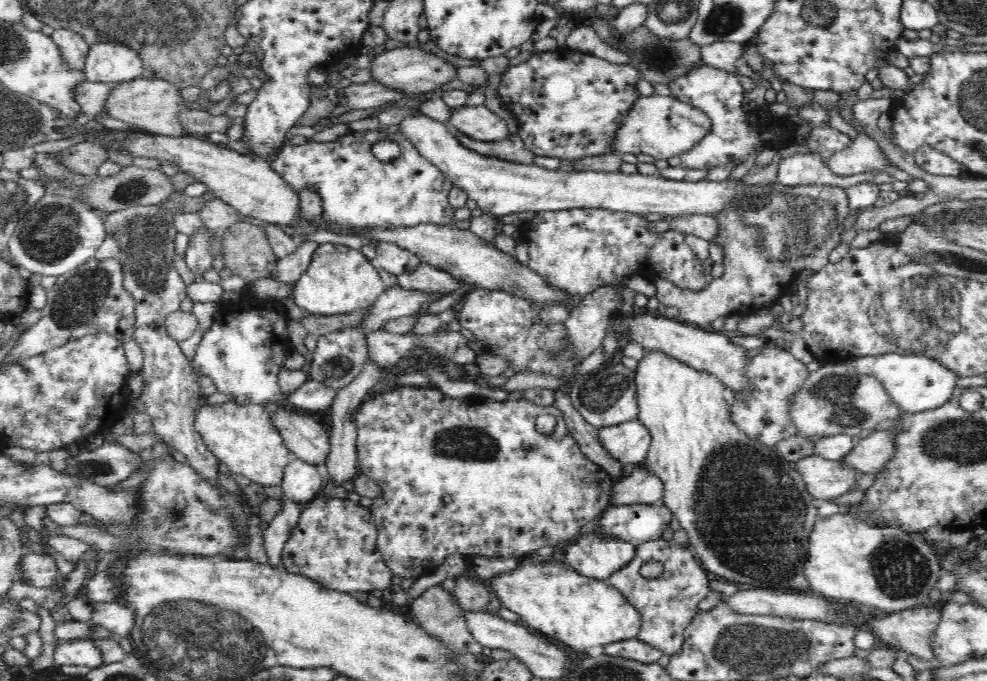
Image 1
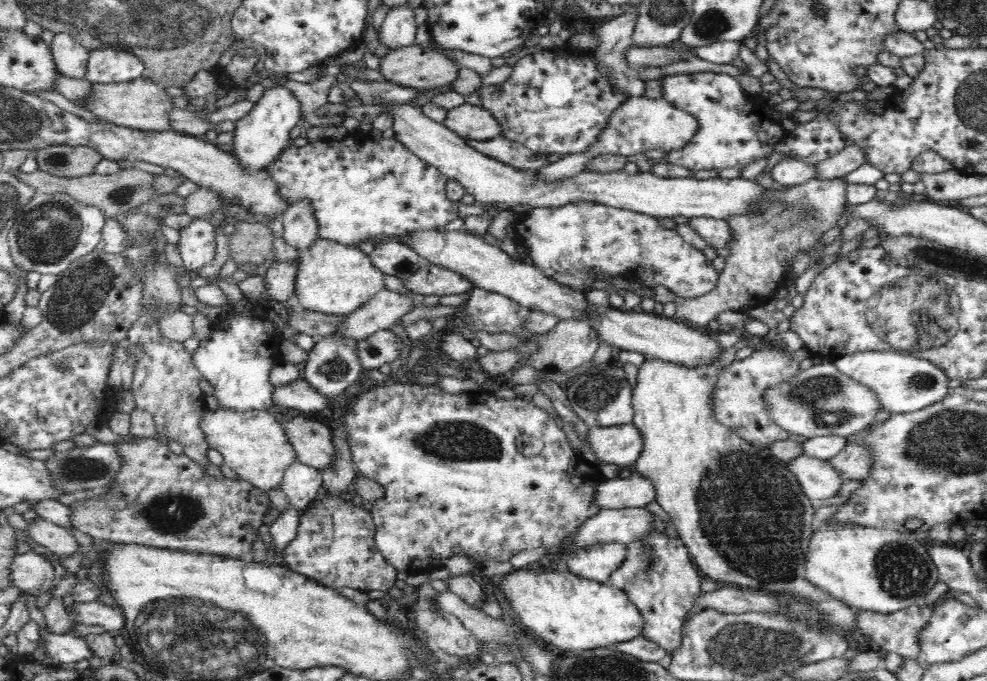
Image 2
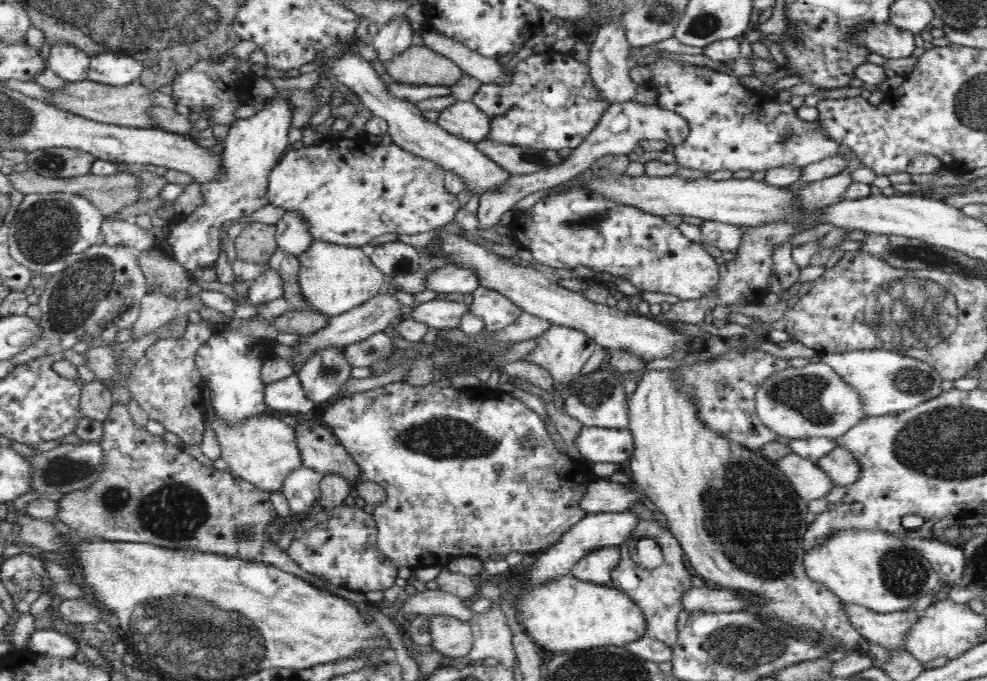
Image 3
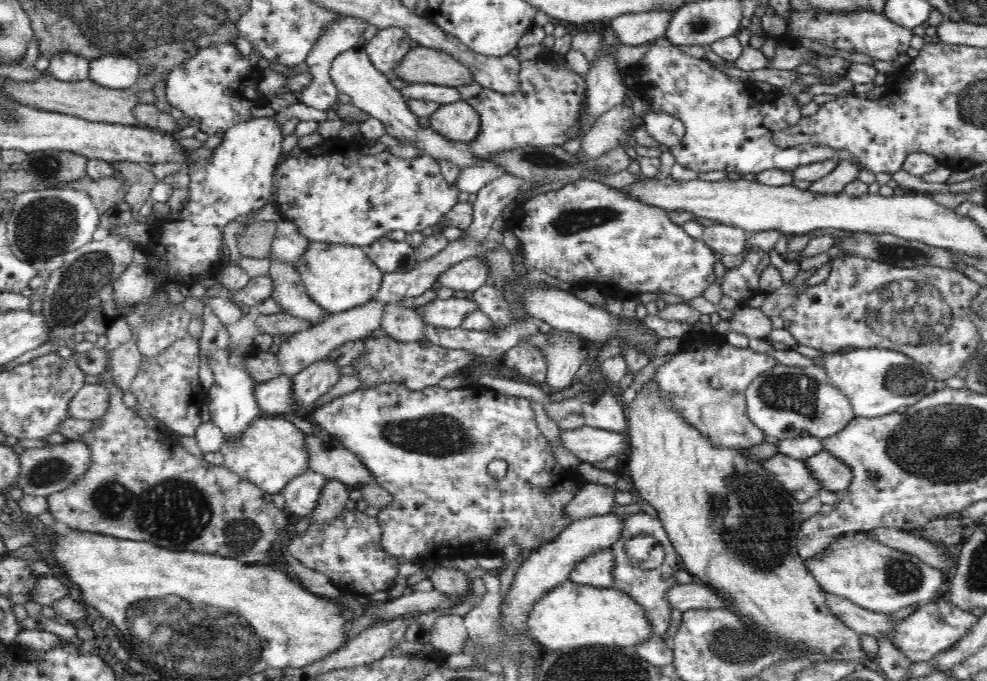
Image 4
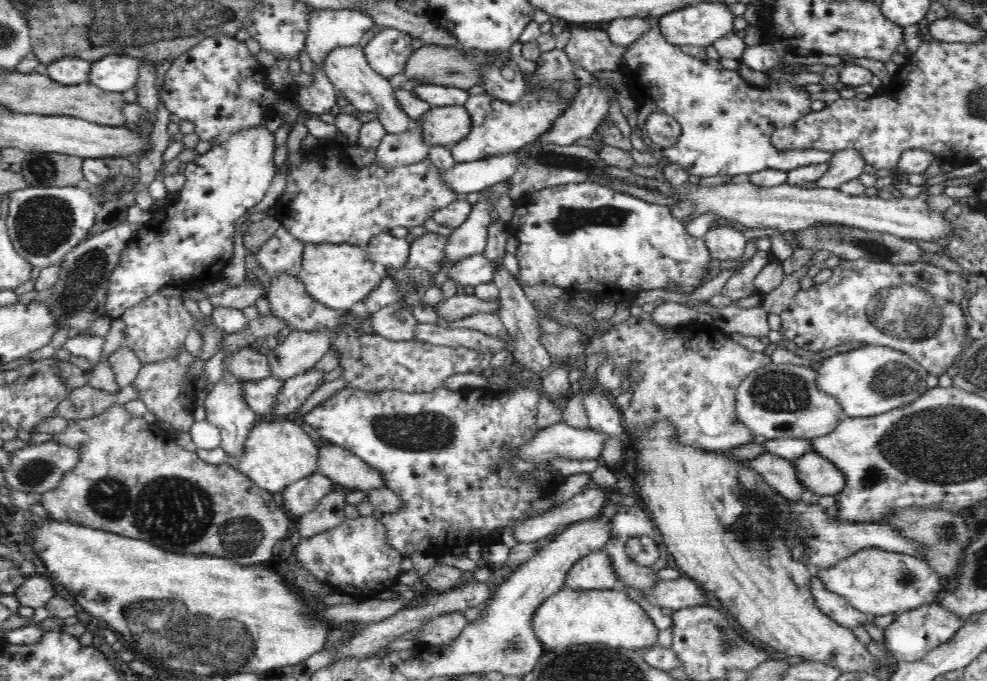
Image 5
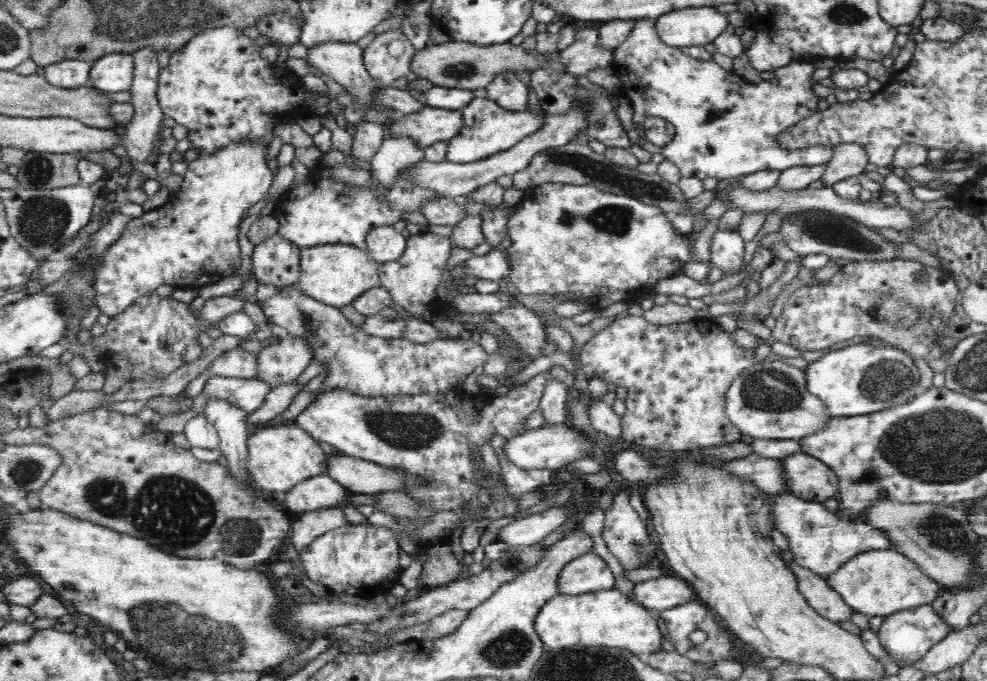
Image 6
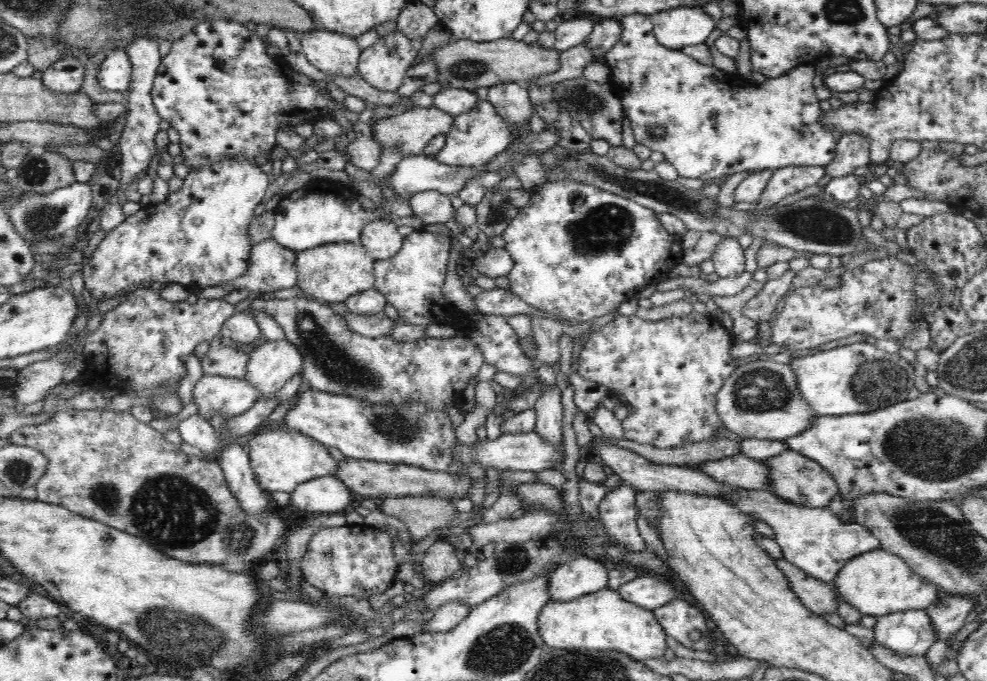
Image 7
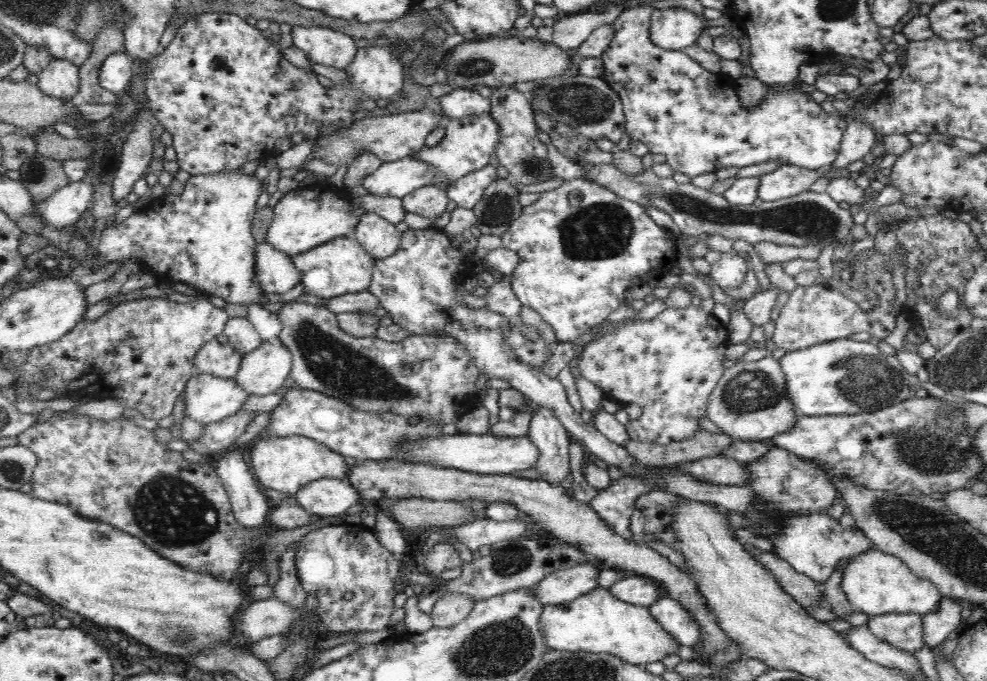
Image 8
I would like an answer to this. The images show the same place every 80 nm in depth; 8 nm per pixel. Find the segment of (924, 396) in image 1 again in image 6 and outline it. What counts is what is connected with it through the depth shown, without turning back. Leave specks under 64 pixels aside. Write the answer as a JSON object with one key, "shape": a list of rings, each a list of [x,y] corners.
{"shape":[[[869,342],[828,352],[820,360],[810,362],[804,373],[808,391],[826,405],[830,417],[880,412],[906,404],[924,392],[919,384],[920,371],[910,354],[900,349],[877,348]]]}

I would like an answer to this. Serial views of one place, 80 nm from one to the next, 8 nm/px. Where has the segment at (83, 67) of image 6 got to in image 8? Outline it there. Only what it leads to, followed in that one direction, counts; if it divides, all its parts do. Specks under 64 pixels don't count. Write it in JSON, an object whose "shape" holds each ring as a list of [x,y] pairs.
{"shape":[[[52,59],[38,74],[38,88],[46,96],[62,100],[77,100],[81,80],[79,66],[67,60]]]}

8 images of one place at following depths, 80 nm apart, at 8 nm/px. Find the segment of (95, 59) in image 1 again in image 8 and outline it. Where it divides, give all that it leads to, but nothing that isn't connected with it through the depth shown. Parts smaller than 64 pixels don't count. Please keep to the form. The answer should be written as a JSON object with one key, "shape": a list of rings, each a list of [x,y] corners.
{"shape":[[[125,50],[110,54],[102,63],[98,75],[99,83],[113,94],[121,93],[129,87],[135,65],[135,60]]]}

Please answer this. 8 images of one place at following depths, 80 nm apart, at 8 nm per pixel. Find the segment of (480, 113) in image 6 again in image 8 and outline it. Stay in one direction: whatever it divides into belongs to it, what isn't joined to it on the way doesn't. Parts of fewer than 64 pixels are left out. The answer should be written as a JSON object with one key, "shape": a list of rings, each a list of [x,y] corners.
{"shape":[[[490,112],[482,116],[466,116],[451,119],[446,126],[444,138],[436,146],[429,148],[425,144],[422,150],[414,152],[409,158],[435,166],[439,172],[439,186],[442,187],[442,184],[454,182],[465,174],[484,168],[489,163],[490,157],[494,156],[498,141],[499,128]]]}

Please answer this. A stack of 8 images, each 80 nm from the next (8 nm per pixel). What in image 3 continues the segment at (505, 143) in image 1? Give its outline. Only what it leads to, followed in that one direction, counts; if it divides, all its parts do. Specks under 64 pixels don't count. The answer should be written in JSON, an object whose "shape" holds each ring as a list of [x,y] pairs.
{"shape":[[[488,138],[476,142],[475,145],[485,156],[512,175],[532,174],[542,168],[550,168],[550,166],[564,163],[566,160],[554,150],[537,150],[520,145],[508,146],[492,142]]]}

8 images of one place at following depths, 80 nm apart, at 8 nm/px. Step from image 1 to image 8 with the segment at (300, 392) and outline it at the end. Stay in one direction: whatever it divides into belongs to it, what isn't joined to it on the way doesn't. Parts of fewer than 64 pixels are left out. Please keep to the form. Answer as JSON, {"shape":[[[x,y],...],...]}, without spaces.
{"shape":[[[199,373],[196,377],[192,376],[186,384],[184,390],[184,404],[186,406],[185,418],[192,419],[202,423],[202,425],[214,423],[228,416],[232,416],[242,411],[242,405],[246,402],[248,398],[248,392],[244,391],[238,383],[236,383],[235,378],[218,378],[210,374]]]}

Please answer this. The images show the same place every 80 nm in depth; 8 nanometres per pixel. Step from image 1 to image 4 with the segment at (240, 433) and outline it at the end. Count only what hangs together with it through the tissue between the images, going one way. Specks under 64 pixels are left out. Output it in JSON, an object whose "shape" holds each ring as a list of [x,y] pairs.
{"shape":[[[263,415],[252,422],[236,442],[224,440],[221,448],[223,465],[266,493],[281,494],[292,478],[309,469],[310,451],[304,442],[305,436],[292,422]]]}

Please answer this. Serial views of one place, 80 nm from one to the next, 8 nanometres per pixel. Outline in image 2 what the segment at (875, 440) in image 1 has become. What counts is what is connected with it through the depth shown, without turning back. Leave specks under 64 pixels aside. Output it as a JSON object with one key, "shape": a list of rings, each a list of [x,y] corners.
{"shape":[[[847,444],[838,454],[827,461],[846,482],[866,478],[871,469],[869,448],[859,444]]]}

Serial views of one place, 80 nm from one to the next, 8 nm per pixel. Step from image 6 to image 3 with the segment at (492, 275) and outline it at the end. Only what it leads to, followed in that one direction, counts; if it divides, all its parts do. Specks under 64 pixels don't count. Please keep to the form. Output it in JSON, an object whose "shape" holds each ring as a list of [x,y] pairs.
{"shape":[[[450,263],[426,274],[426,289],[433,290],[436,294],[461,292],[469,298],[478,287],[478,273],[462,265]]]}

